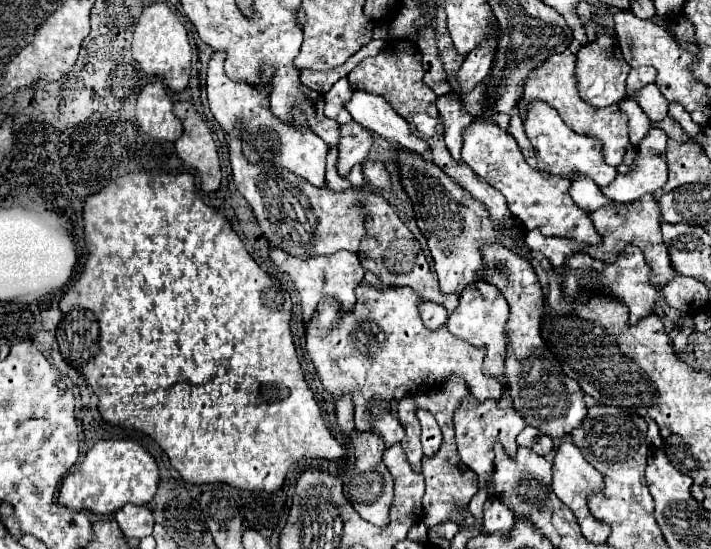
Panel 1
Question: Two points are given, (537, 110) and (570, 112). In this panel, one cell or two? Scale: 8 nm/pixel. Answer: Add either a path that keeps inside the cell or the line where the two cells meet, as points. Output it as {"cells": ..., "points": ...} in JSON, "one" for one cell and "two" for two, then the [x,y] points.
{"cells":"two","points":[[525,103],[529,102],[529,100],[540,100],[548,103],[548,105],[551,105],[558,111],[568,127],[571,127],[576,133],[585,136]]}

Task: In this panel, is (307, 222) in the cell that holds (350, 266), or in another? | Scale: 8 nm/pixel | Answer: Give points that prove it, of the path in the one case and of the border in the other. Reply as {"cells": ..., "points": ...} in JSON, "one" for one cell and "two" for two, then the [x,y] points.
{"cells":"two","points":[[271,246],[282,248],[284,251],[295,256],[333,255],[339,250],[344,249],[358,253]]}

